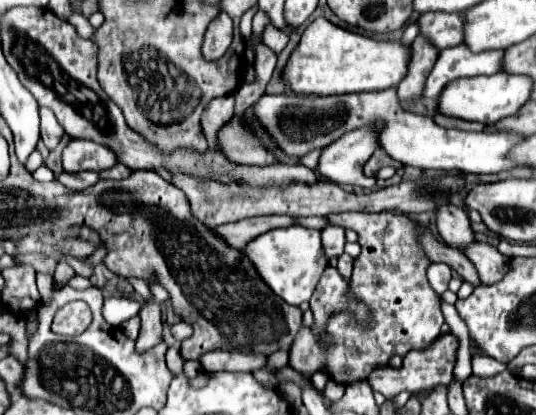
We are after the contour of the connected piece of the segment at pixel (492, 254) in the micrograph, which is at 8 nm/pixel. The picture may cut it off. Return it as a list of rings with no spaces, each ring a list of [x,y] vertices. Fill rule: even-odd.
[[[487,242],[467,244],[467,252],[463,254],[471,260],[471,264],[475,264],[479,280],[483,280],[483,284],[487,286],[499,282],[509,270],[509,260],[495,246]]]

